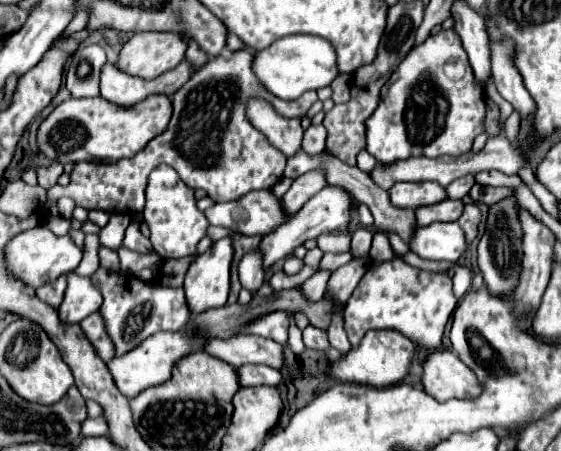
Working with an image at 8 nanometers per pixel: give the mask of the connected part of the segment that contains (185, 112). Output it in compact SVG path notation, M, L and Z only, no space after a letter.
M240 49L230 59L214 57L200 71L196 71L188 85L182 85L172 95L172 119L164 133L154 137L140 153L118 163L76 163L66 187L52 187L48 199L70 197L86 211L102 209L106 213L142 213L146 181L152 169L166 163L178 171L182 181L192 189L204 189L214 203L236 201L254 189L272 189L283 177L286 156L268 143L268 139L254 129L244 111L250 97L266 97L282 117L302 117L318 99L316 91L300 95L296 101L272 97L252 73L252 51Z

